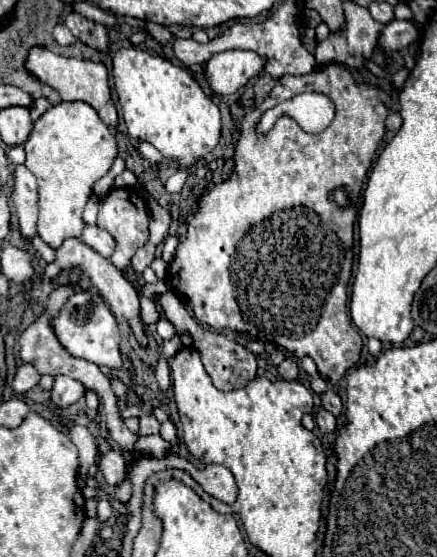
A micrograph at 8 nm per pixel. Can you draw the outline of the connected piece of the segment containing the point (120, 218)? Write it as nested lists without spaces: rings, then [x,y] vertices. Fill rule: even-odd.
[[[113,189],[99,207],[99,217],[97,217],[97,225],[105,231],[111,233],[111,237],[115,239],[115,253],[111,255],[111,261],[117,269],[127,269],[131,257],[135,255],[135,251],[139,247],[143,247],[149,241],[149,213],[147,213],[147,205],[145,199],[129,193],[125,189]]]

